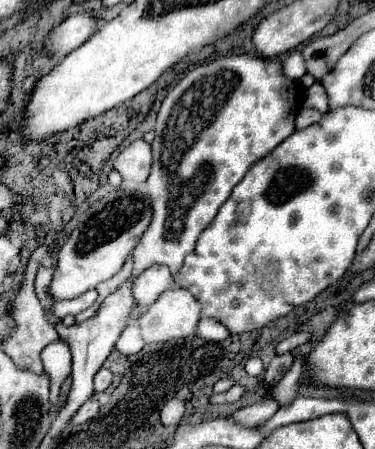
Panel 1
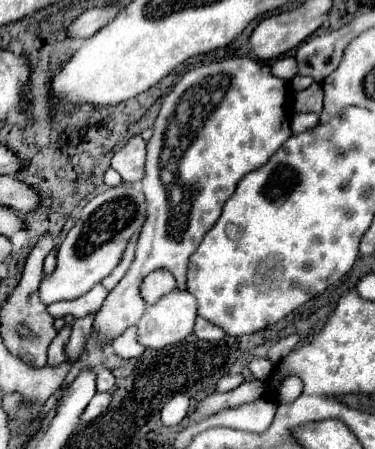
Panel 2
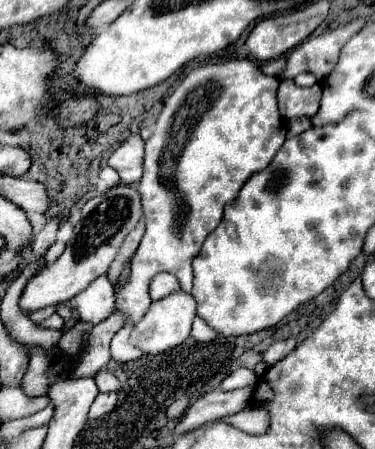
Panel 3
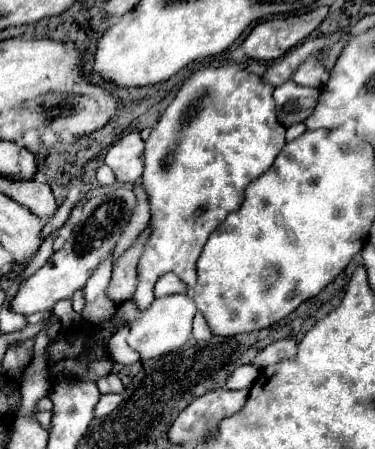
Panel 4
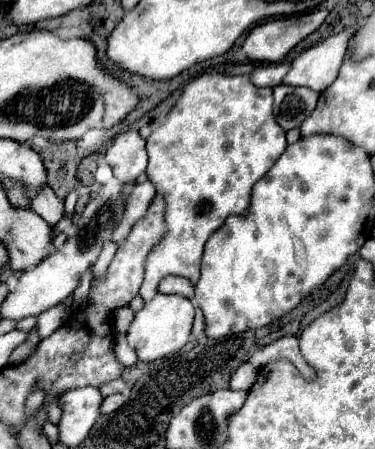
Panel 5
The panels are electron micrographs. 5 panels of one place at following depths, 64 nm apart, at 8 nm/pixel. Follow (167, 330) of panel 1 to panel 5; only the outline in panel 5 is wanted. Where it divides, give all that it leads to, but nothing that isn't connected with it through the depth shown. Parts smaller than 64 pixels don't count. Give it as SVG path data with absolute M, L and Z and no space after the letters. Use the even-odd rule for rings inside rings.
M156 294L150 302L144 304L142 310L136 312L130 328L128 328L128 346L140 354L140 362L154 362L158 358L164 358L172 352L178 352L190 336L194 320L194 304L192 300L184 296L168 296L168 294Z

